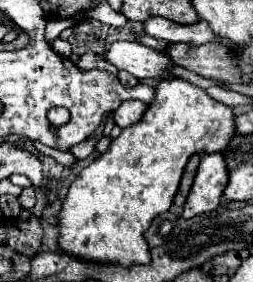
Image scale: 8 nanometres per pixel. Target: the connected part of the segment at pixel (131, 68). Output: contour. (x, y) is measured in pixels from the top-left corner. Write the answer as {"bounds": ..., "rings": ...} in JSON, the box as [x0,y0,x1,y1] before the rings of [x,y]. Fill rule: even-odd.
{"bounds":[103,40,173,78],"rings":[[[135,40],[113,42],[111,48],[103,54],[103,60],[113,64],[117,70],[127,70],[135,78],[163,78],[169,76],[169,66],[173,62],[161,52],[147,48]]]}

